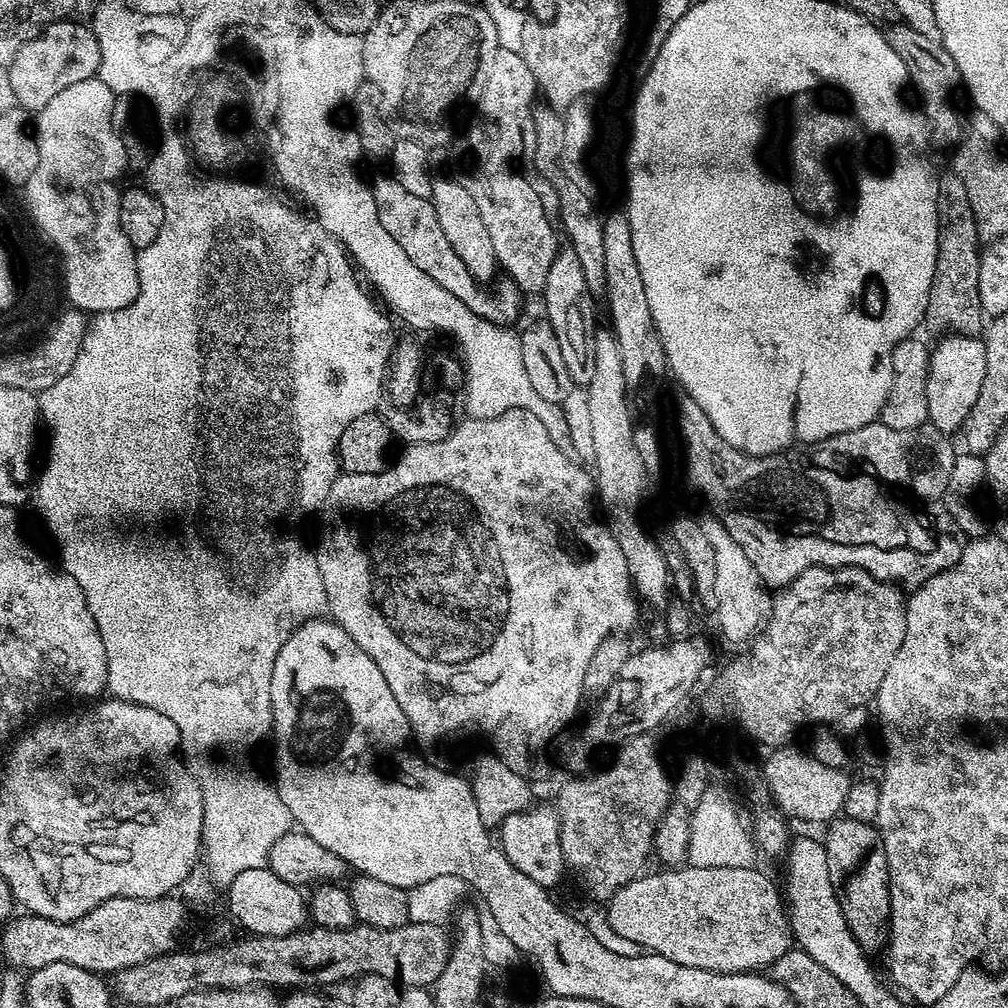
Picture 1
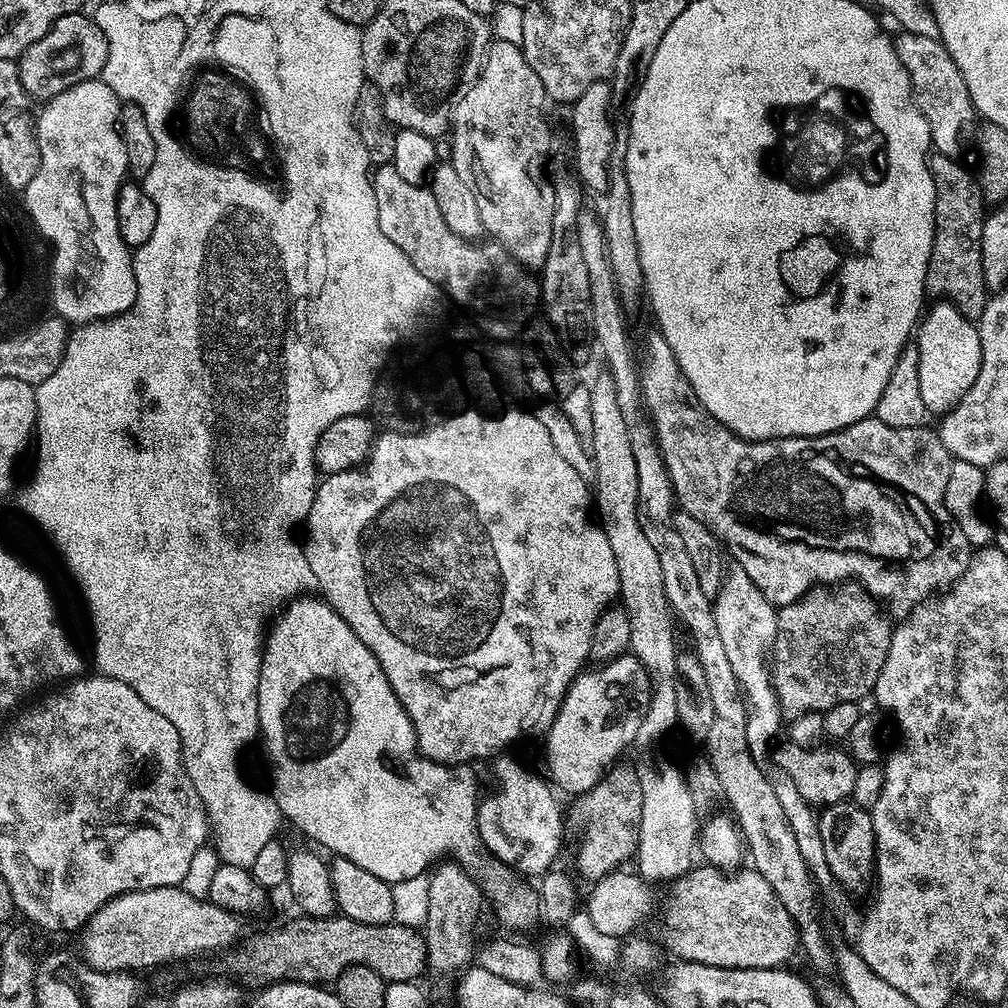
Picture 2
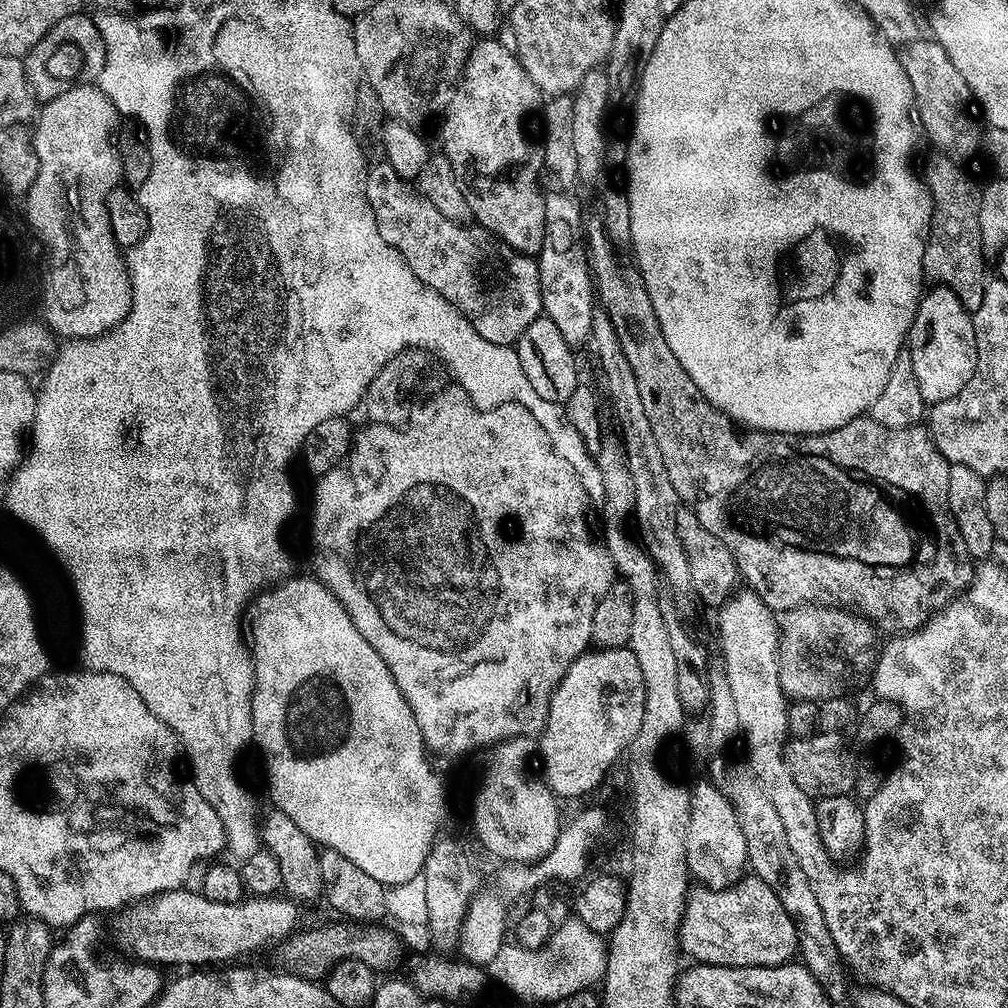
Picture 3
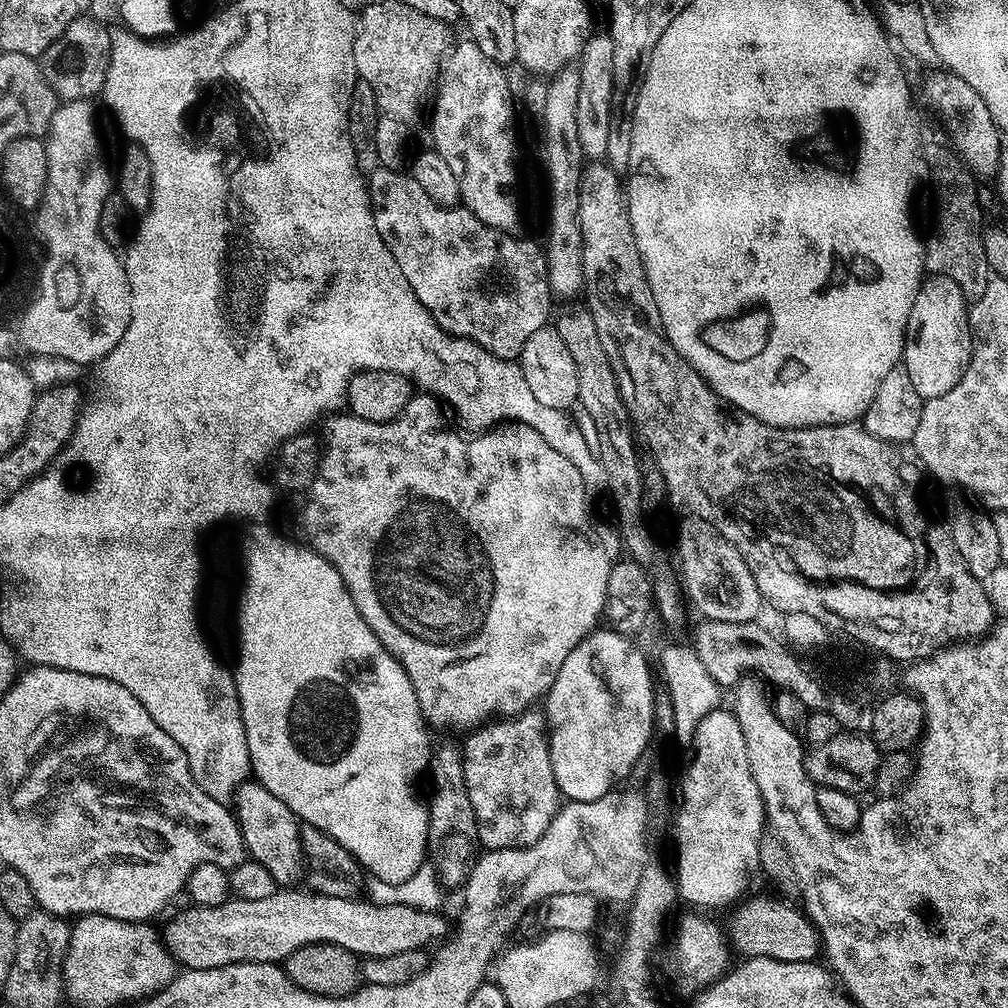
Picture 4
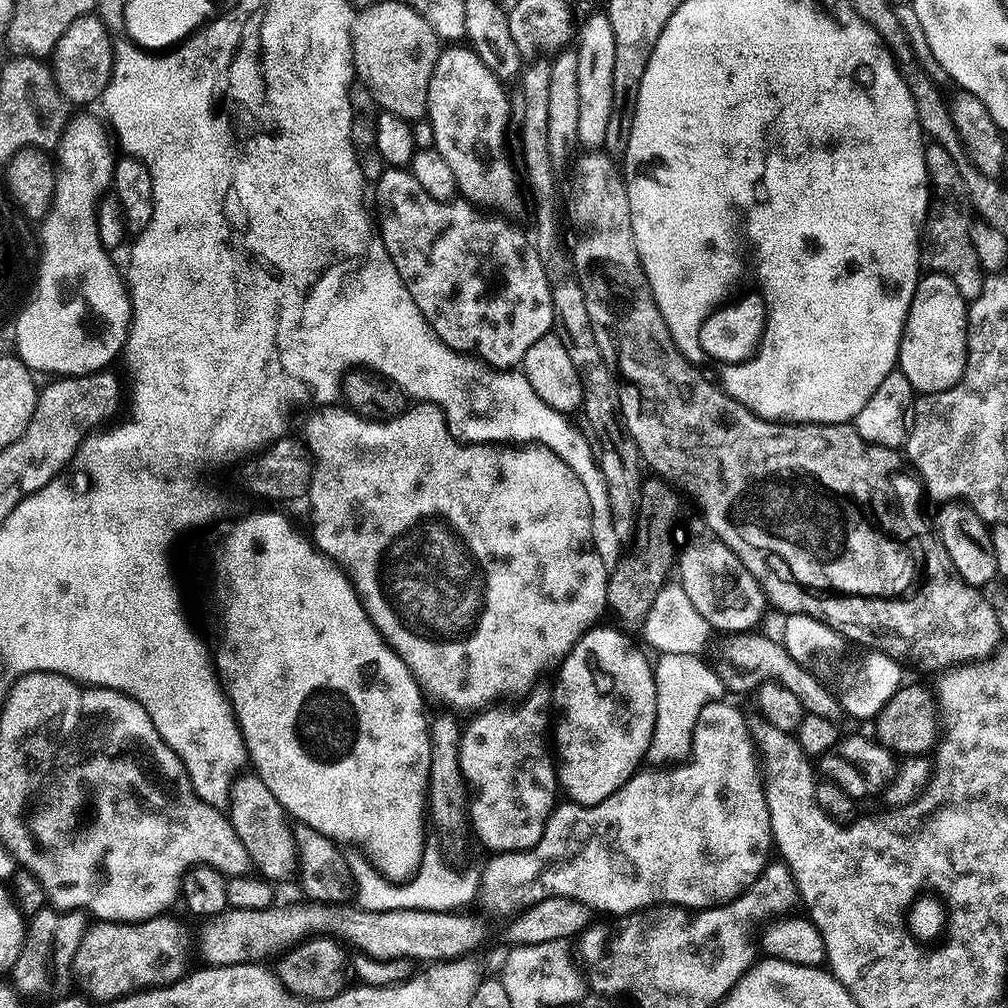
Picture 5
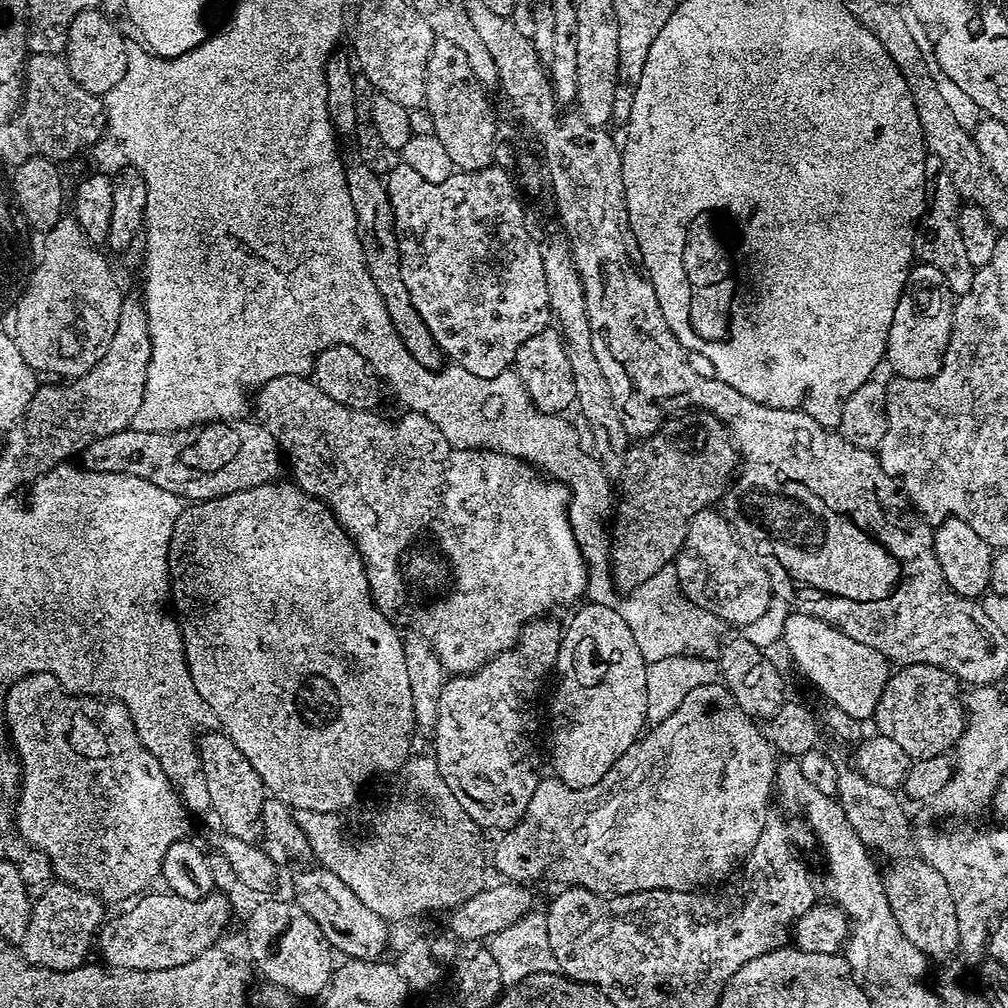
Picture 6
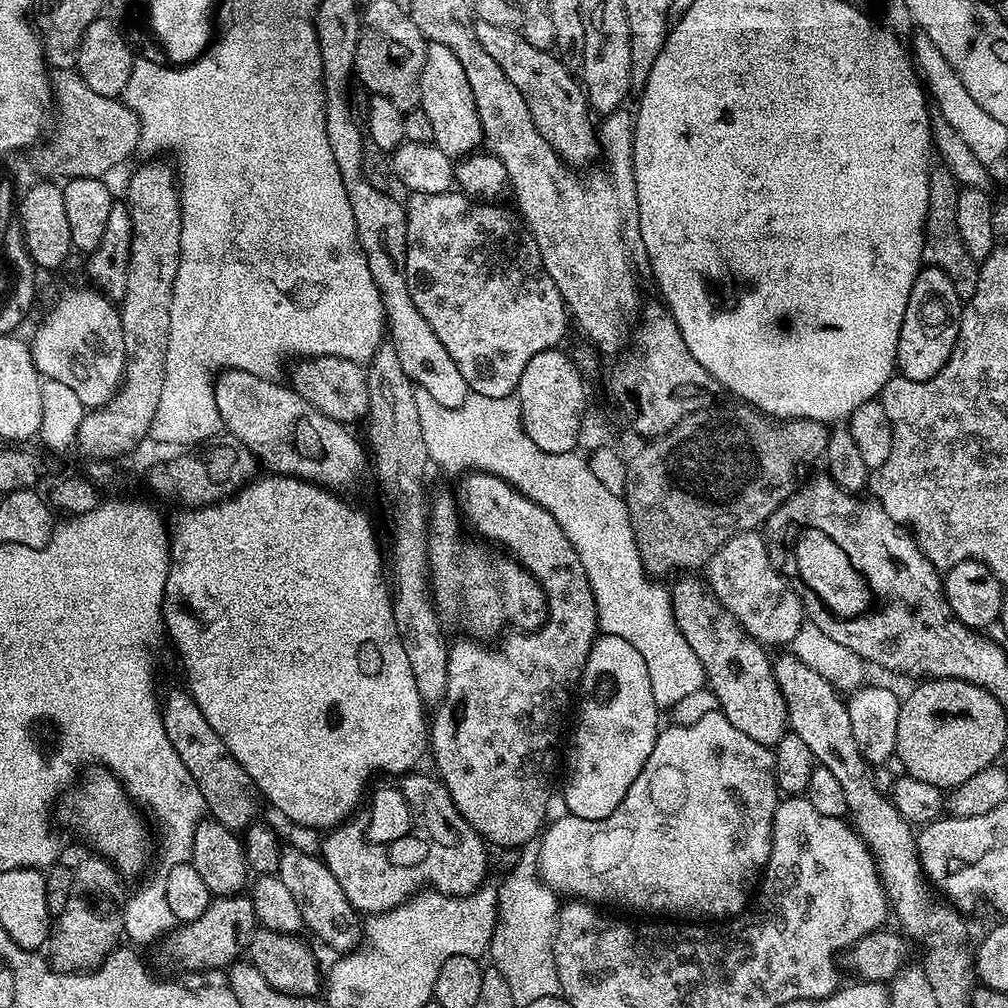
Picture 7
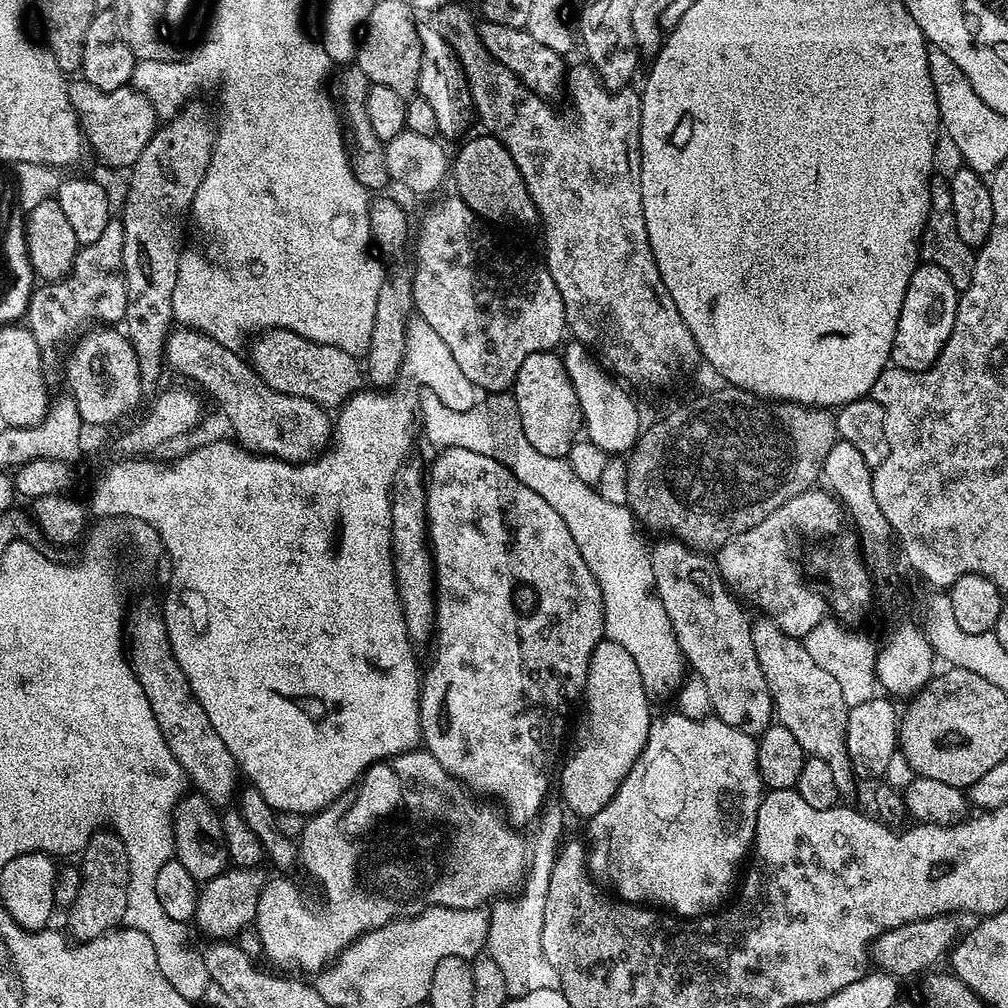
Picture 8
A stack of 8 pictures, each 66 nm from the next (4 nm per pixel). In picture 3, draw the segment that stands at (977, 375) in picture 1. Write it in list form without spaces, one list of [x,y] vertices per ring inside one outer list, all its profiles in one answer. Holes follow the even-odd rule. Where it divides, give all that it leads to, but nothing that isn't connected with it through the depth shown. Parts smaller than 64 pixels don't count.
[[[939,286],[933,287],[931,290],[933,292],[925,291],[923,293],[906,341],[907,351],[912,353],[914,378],[918,378],[918,390],[922,390],[922,398],[925,405],[928,406],[954,398],[954,394],[958,394],[958,390],[962,390],[962,386],[966,386],[966,382],[970,382],[976,369],[976,339],[974,338],[972,313],[965,310],[962,302],[958,302],[958,294],[954,294],[954,290]]]

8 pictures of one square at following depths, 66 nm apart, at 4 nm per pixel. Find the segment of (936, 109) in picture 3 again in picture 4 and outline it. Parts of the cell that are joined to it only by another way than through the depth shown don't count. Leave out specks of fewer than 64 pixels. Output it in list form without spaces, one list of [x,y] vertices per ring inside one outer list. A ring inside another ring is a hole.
[[[939,71],[928,80],[928,100],[940,111],[940,120],[948,131],[947,139],[951,147],[964,161],[964,165],[973,177],[995,177],[1002,149],[1001,129],[997,128],[986,102],[982,102],[982,94],[978,94],[978,90],[970,86],[970,82],[966,82],[961,76],[955,76],[953,72]]]

